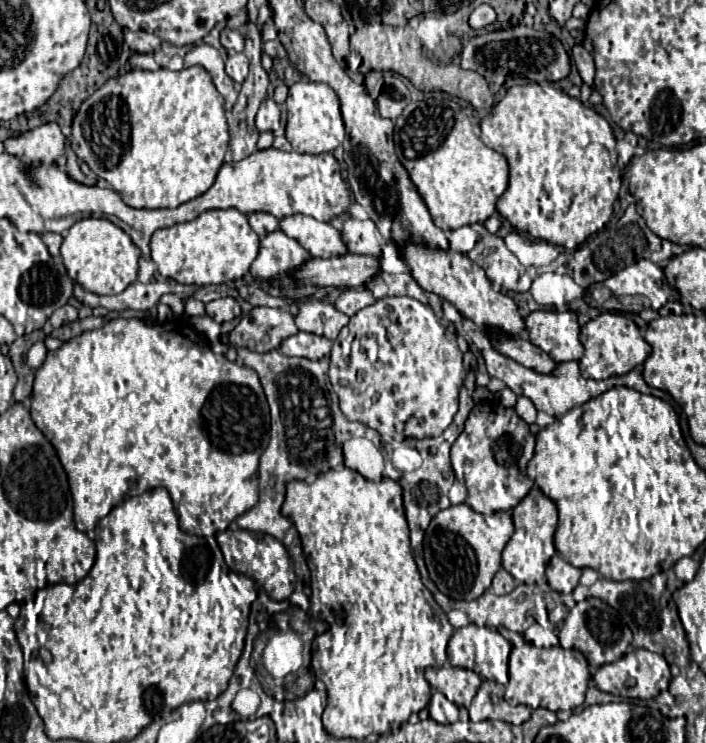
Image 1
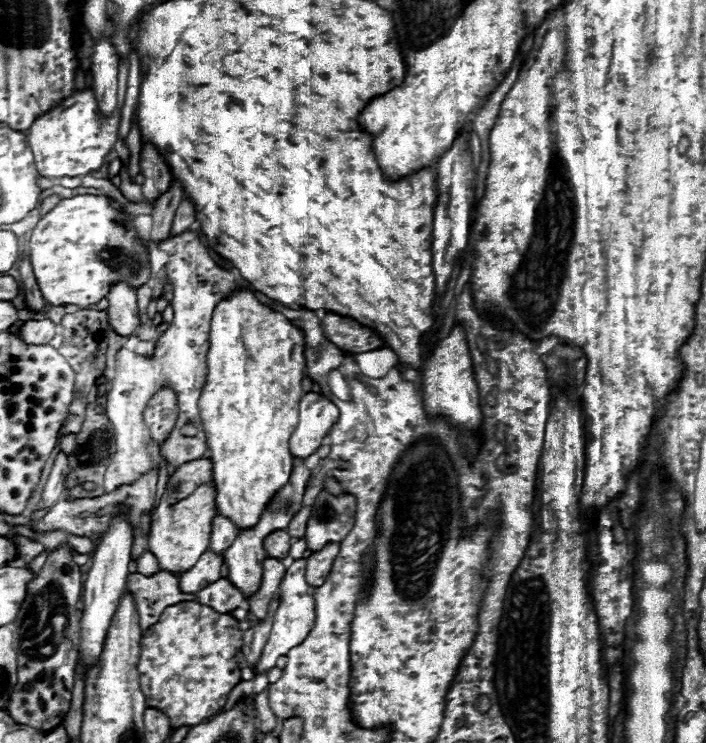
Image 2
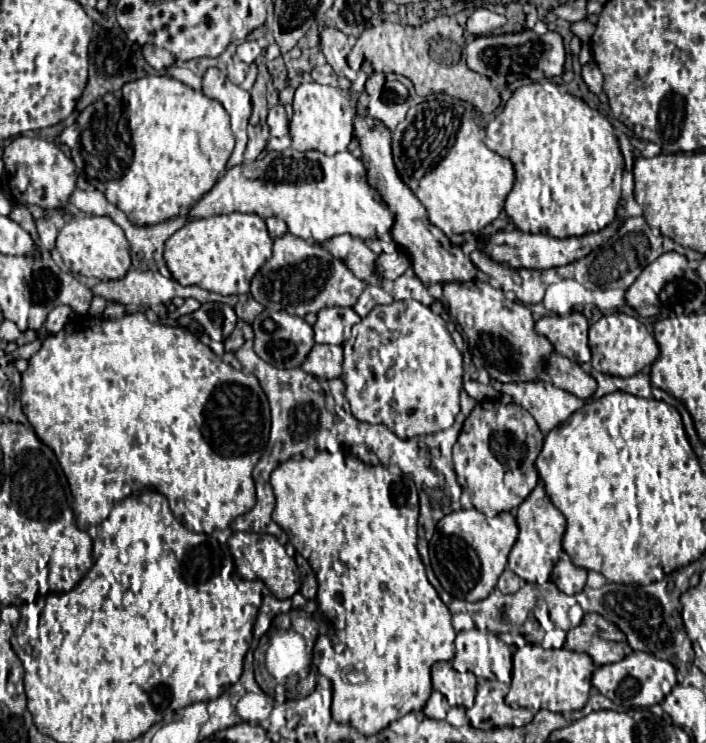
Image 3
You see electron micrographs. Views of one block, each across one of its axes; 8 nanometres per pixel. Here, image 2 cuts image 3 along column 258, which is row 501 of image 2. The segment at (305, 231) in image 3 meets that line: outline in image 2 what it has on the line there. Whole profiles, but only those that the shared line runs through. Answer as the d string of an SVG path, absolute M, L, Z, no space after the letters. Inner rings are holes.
M198 458L184 462L168 476L166 490L160 498L158 508L152 514L148 534L148 550L156 556L162 570L172 570L174 574L190 570L200 554L204 554L210 546L212 518L216 514L216 486L210 472L212 460Z

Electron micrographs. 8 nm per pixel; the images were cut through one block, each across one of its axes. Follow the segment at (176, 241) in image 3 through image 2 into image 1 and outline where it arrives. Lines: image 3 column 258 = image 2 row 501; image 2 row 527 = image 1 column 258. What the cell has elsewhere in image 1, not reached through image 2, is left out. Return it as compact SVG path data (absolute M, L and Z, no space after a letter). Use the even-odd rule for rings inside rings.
M208 210L196 220L174 224L170 228L156 230L150 240L152 260L158 264L162 278L172 278L180 284L228 284L242 280L250 274L250 266L258 256L258 234L250 228L248 216L228 210Z

